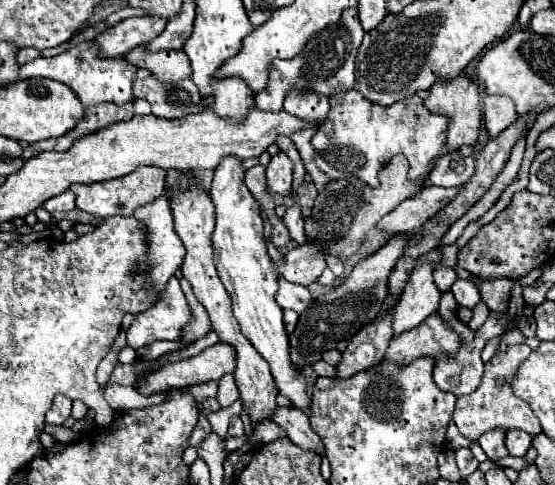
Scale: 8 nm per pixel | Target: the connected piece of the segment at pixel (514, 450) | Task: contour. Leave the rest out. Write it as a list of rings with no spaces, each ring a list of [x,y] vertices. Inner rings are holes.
[[[511,430],[511,434],[505,436],[505,446],[511,456],[525,456],[531,446],[531,436],[521,430]]]

